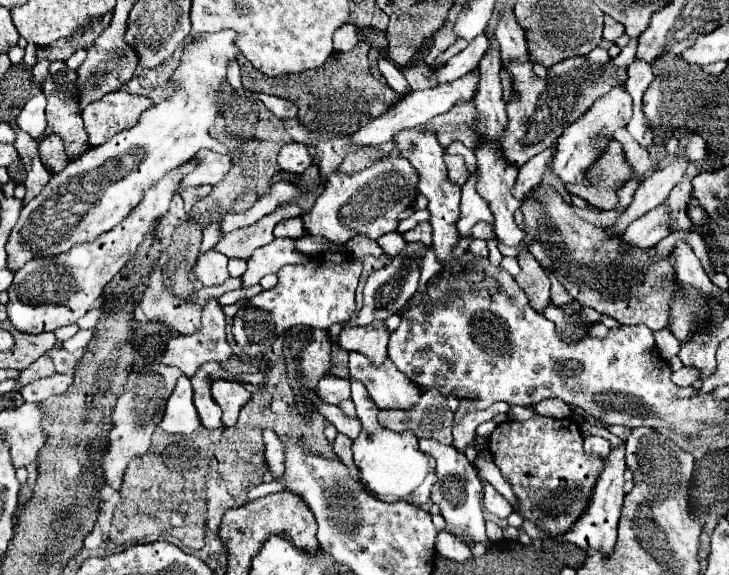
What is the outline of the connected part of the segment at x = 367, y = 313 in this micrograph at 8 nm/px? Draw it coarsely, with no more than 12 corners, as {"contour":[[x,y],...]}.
{"contour":[[408,243],[406,253],[374,271],[364,305],[344,325],[388,319],[418,289],[418,261],[428,251]]}

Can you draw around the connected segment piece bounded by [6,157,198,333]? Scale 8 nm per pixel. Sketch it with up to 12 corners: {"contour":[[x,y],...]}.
{"contour":[[192,157],[118,227],[28,261],[8,289],[22,333],[72,325],[168,211]]}

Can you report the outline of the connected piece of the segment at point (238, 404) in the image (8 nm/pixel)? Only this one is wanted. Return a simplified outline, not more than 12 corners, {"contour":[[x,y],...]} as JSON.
{"contour":[[238,381],[212,383],[212,397],[222,409],[222,425],[236,423],[250,391]]}

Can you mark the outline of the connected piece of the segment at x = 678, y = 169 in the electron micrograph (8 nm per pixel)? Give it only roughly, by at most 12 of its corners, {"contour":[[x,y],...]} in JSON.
{"contour":[[678,155],[668,167],[646,177],[632,203],[606,231],[622,235],[632,221],[662,205],[684,177],[688,159]]}

